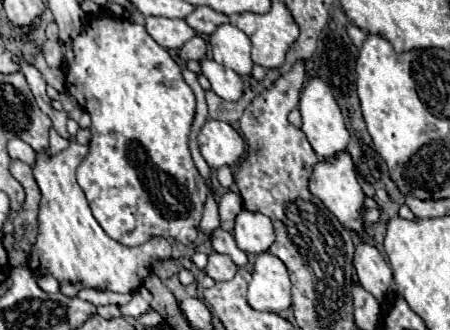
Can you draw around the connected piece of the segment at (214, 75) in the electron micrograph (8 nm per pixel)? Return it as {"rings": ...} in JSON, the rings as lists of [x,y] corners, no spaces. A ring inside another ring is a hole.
{"rings":[[[201,60],[201,74],[211,82],[211,90],[223,100],[239,100],[243,94],[243,78],[233,70],[219,66],[215,60]]]}

